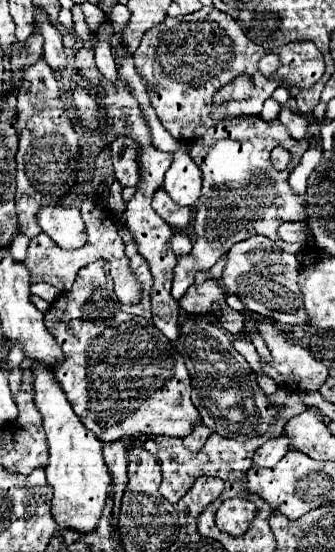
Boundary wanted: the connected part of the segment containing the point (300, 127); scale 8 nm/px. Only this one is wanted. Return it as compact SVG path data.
M283 107L281 113L279 113L279 121L283 121L283 125L291 133L291 137L295 137L295 139L303 139L305 137L307 125L309 125L307 117L303 117L303 115L299 115L299 113Z

